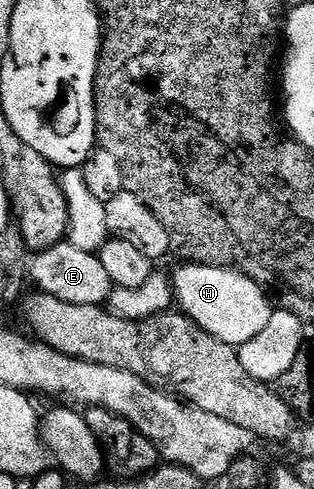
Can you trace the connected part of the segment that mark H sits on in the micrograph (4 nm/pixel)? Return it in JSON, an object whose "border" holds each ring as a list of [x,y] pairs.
{"border":[[[182,265],[182,268],[172,275],[172,282],[177,306],[182,306],[179,307],[181,314],[200,325],[200,329],[204,329],[212,337],[235,349],[252,341],[258,333],[264,333],[270,321],[271,296],[259,283],[244,277],[238,271],[231,271],[229,267]]]}

